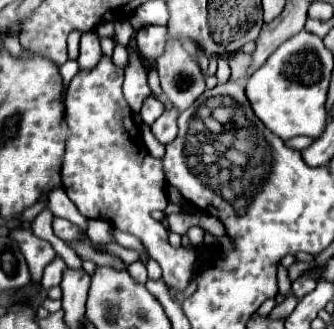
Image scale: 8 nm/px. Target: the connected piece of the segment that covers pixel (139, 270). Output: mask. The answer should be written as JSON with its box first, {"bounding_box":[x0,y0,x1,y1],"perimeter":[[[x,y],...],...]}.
{"bounding_box":[128,259,148,283],"perimeter":[[[140,259],[128,267],[128,273],[130,273],[138,283],[144,283],[144,281],[148,279],[148,275],[146,275],[146,265],[144,265]]]}

